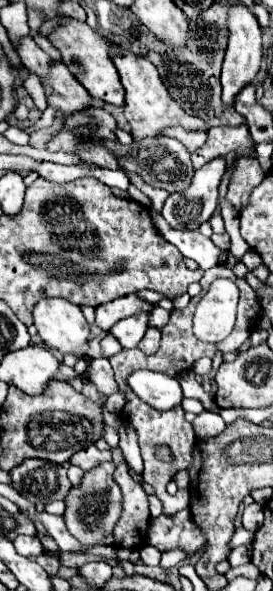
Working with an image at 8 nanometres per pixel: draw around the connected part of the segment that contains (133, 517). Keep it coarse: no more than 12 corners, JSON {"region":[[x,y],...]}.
{"region":[[125,462],[115,482],[123,488],[123,516],[113,546],[141,548],[151,518],[147,494]]}

